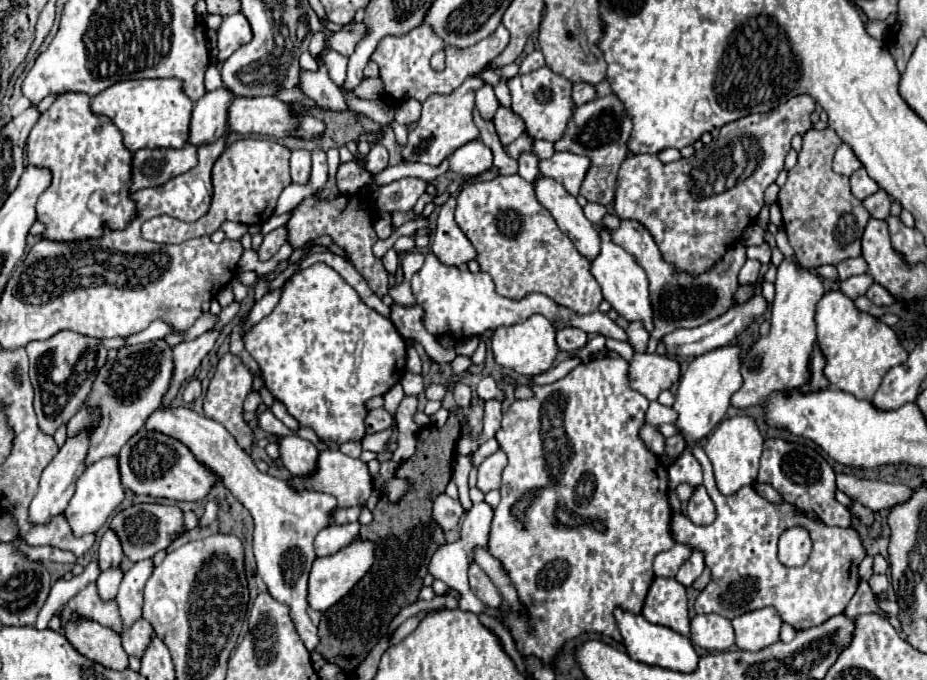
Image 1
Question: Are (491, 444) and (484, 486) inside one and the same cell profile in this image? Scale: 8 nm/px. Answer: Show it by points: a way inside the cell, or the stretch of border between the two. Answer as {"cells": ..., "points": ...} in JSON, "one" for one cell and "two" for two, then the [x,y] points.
{"cells":"two","points":[[477,467],[479,467],[489,456],[491,456],[491,454],[494,454],[499,449]]}

